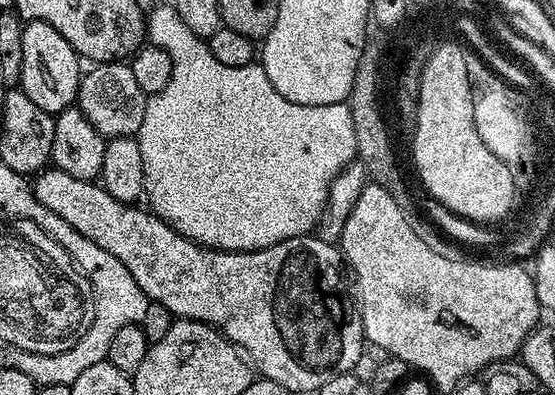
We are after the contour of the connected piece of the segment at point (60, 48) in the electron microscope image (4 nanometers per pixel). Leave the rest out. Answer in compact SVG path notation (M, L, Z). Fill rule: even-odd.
M43 20L29 21L23 27L24 34L24 70L20 90L40 106L40 110L51 114L63 112L71 107L78 98L78 83L83 78L80 57L76 49L48 22Z

